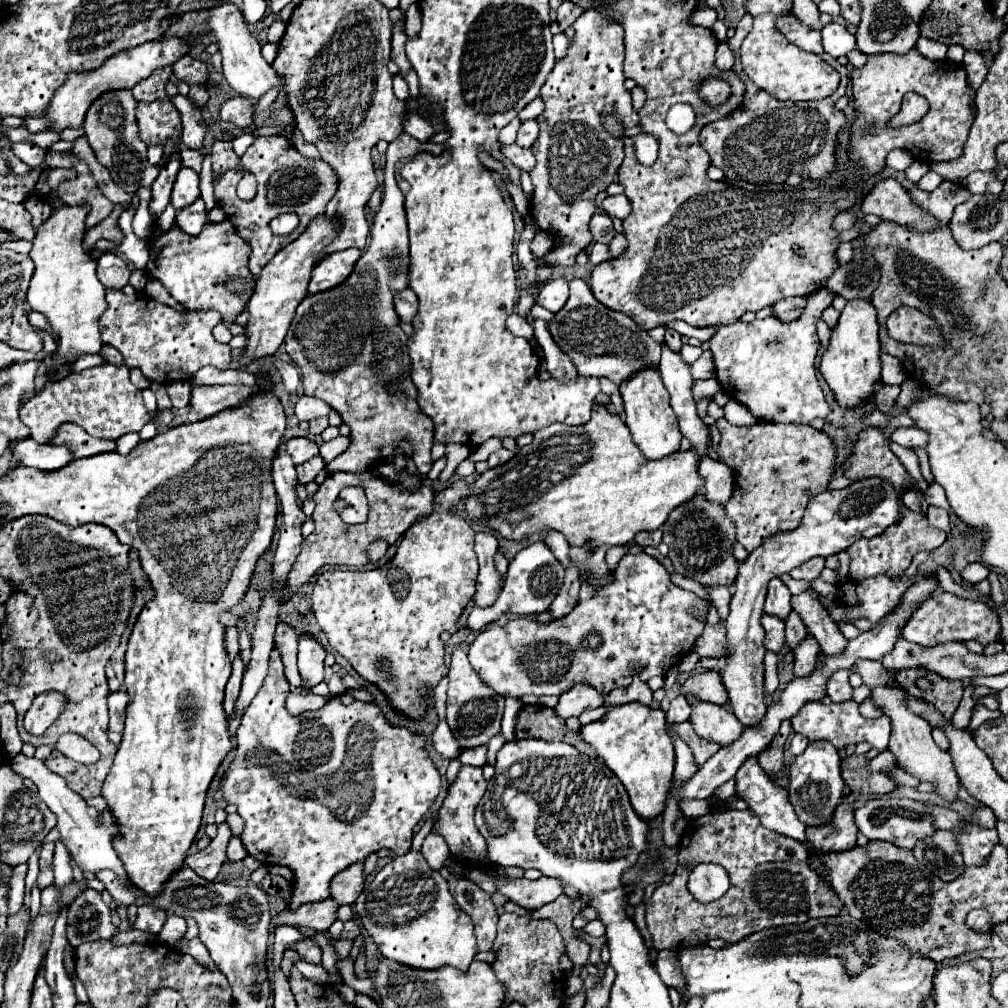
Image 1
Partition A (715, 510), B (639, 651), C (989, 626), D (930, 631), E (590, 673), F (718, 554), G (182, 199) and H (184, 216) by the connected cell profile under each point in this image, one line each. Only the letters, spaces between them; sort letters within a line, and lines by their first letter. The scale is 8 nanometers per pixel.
A F
B E
C D
G
H

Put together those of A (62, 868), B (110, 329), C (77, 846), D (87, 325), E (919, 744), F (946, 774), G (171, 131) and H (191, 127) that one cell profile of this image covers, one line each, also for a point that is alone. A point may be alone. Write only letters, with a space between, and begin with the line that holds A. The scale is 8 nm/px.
A
B
C
D
E F
G
H

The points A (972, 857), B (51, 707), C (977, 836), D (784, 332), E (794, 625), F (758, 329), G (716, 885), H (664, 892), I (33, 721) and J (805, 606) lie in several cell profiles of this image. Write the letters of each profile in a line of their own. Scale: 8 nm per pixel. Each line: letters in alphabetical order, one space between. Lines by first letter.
A C
B I
D F
E
G
H
J

